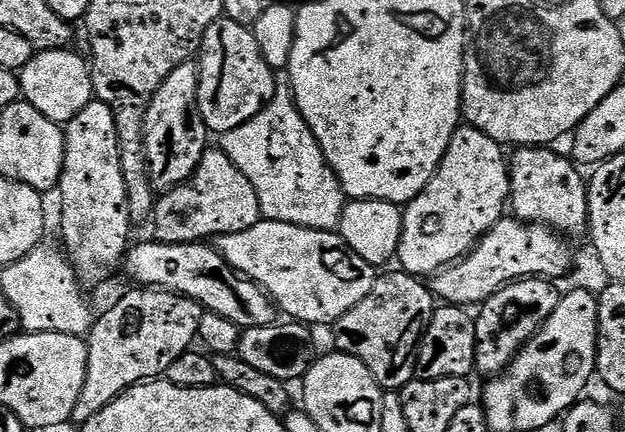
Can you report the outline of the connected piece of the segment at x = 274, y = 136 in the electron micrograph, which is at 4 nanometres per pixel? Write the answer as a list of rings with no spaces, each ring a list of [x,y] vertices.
[[[278,72],[276,79],[277,90],[269,106],[259,111],[255,119],[243,123],[243,127],[235,127],[235,131],[220,134],[219,148],[227,155],[227,159],[231,159],[231,163],[235,163],[235,167],[239,167],[239,171],[243,171],[243,175],[247,175],[251,187],[255,187],[264,220],[291,223],[304,229],[336,230],[347,204],[345,192],[341,190],[339,179],[327,163],[315,135],[309,130],[303,115],[297,110],[297,104],[293,102],[288,72]]]

